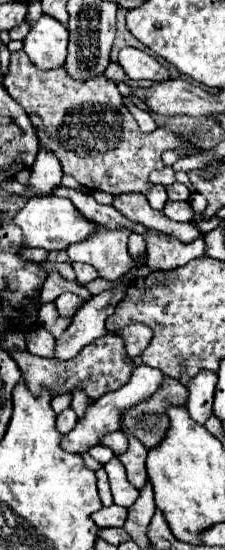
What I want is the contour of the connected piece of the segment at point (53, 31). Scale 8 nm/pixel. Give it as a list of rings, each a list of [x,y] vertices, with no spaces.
[[[42,16],[24,38],[24,50],[32,64],[42,70],[58,68],[66,62],[68,30],[52,16]]]

